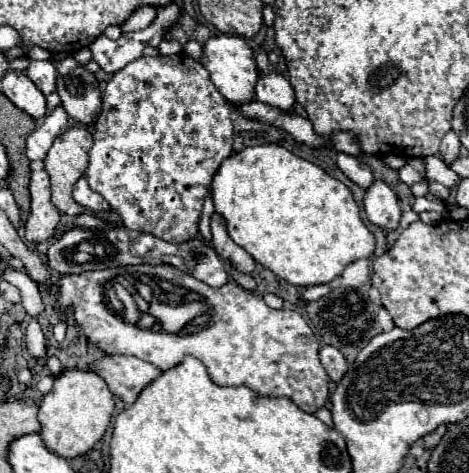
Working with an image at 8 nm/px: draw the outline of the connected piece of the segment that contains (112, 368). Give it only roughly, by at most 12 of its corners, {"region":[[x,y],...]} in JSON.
{"region":[[106,356],[92,368],[132,404],[162,370],[136,356]]}

